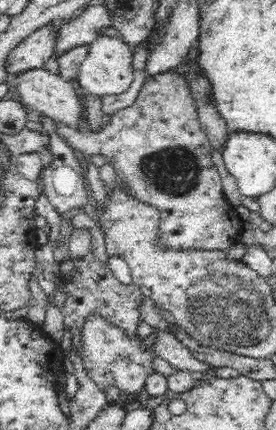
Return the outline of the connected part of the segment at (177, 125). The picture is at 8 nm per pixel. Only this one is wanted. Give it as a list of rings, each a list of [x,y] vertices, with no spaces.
[[[170,71],[154,75],[154,77],[148,76],[139,89],[134,103],[111,115],[110,123],[103,126],[100,131],[94,131],[88,121],[86,99],[89,93],[82,86],[80,78],[75,76],[69,82],[79,99],[80,109],[77,122],[68,124],[64,120],[54,120],[54,137],[60,137],[72,149],[85,155],[102,155],[105,163],[112,165],[118,184],[121,184],[123,192],[130,199],[158,210],[160,222],[154,242],[160,250],[194,254],[200,251],[227,253],[234,245],[242,243],[242,233],[246,233],[245,222],[224,196],[222,179],[212,159],[208,136],[200,123],[200,114],[198,114],[196,99],[190,89],[188,75]]]

